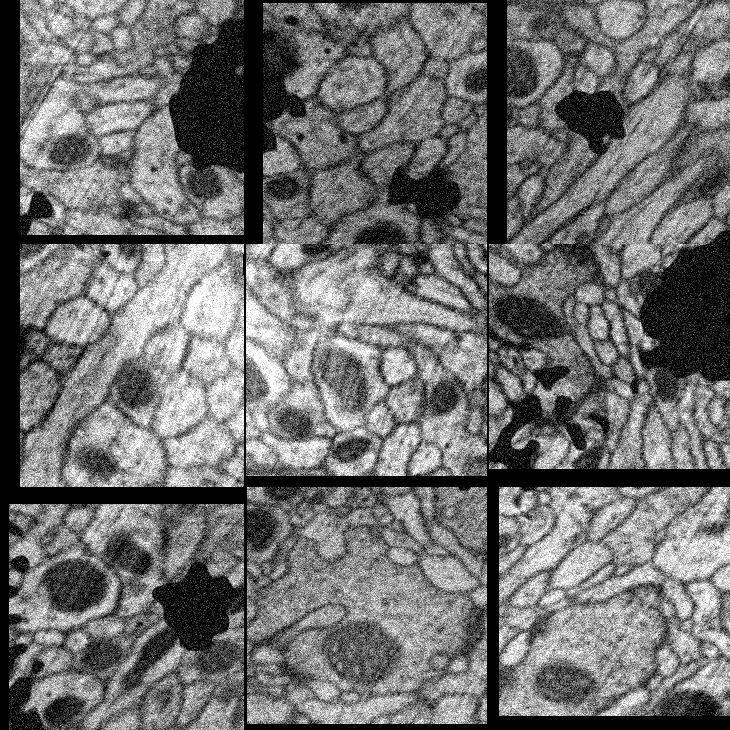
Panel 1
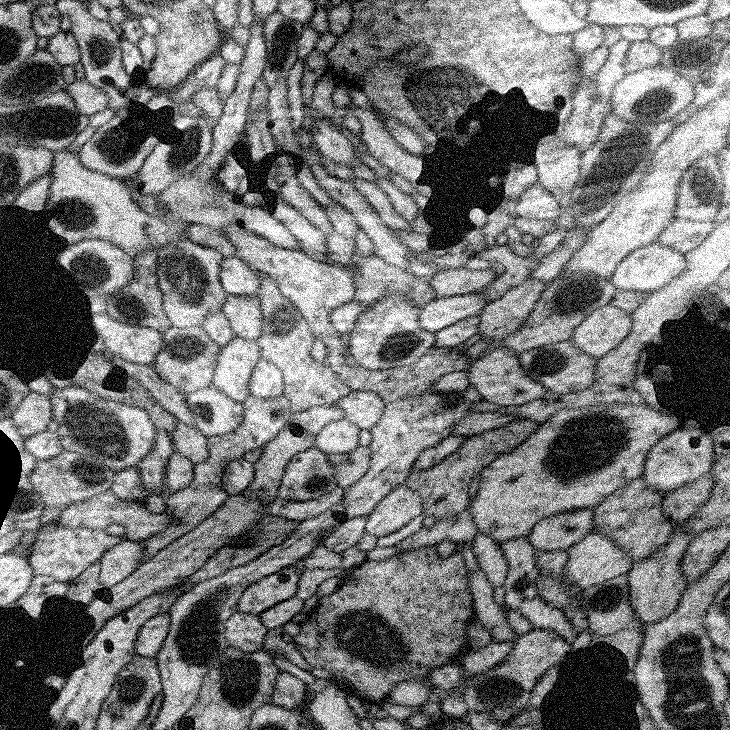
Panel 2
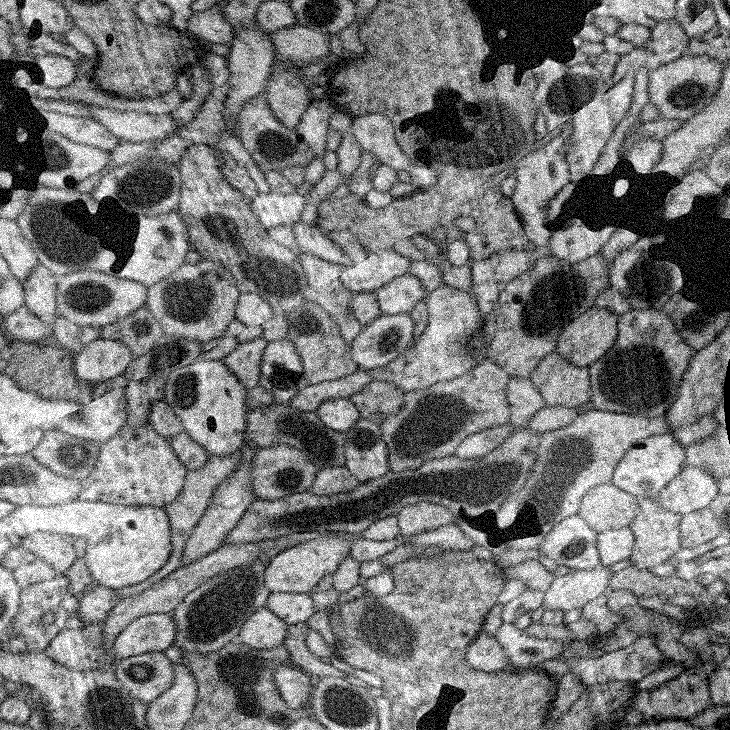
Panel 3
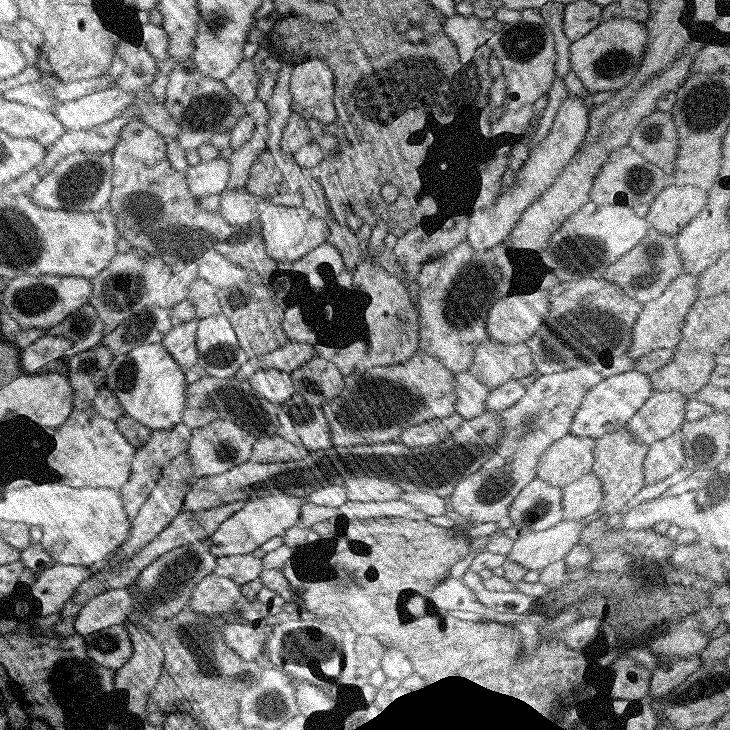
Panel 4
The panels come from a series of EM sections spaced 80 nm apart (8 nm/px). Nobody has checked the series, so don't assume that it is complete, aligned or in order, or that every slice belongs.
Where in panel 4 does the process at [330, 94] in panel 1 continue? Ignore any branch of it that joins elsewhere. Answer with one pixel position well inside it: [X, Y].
[608, 407]

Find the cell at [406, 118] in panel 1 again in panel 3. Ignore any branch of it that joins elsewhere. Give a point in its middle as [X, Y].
[719, 455]

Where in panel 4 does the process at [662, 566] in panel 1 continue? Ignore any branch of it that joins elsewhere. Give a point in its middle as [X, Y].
[541, 419]

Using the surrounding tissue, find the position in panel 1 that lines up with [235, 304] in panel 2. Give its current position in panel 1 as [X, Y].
[400, 396]

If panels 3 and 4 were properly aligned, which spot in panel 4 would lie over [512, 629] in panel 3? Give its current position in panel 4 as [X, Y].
[473, 584]

